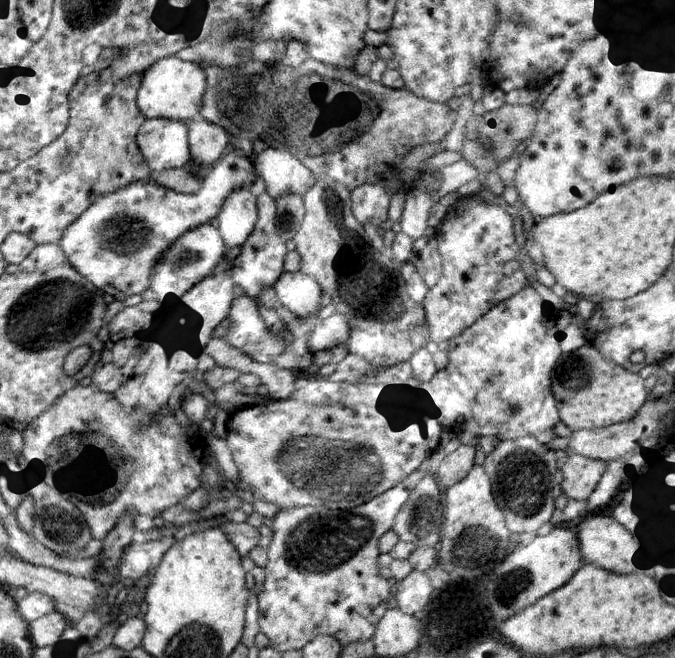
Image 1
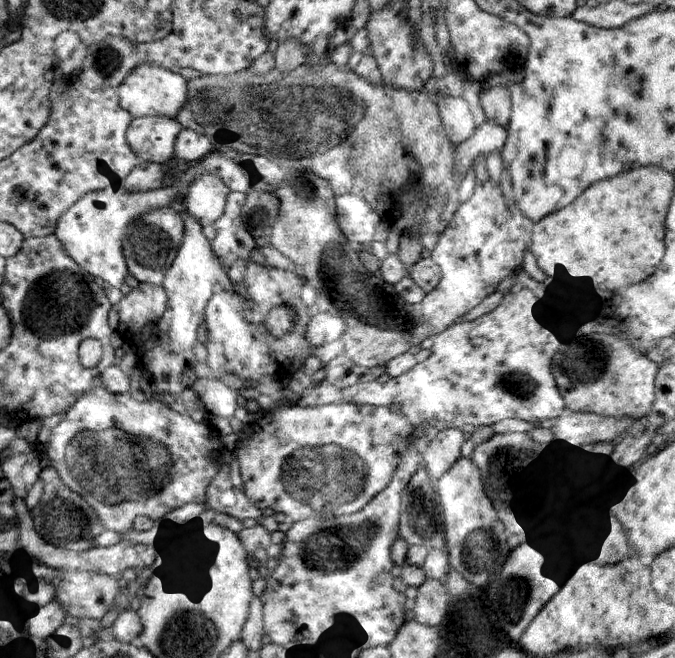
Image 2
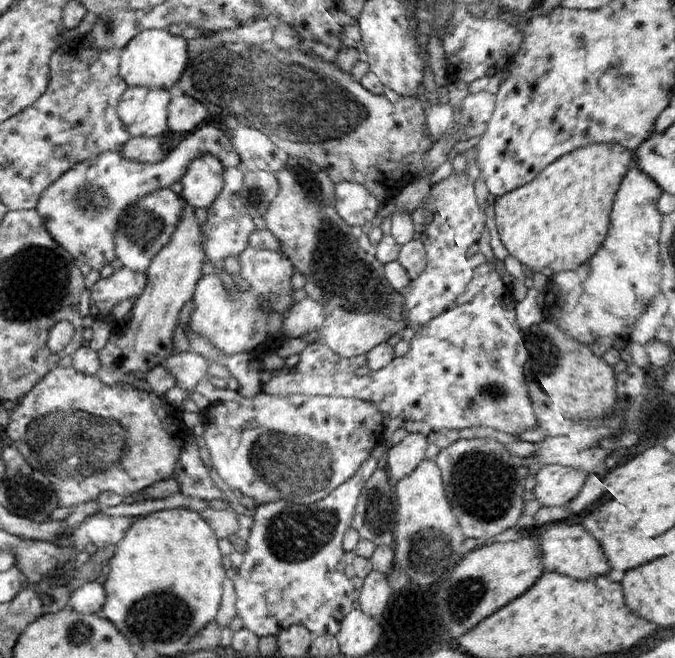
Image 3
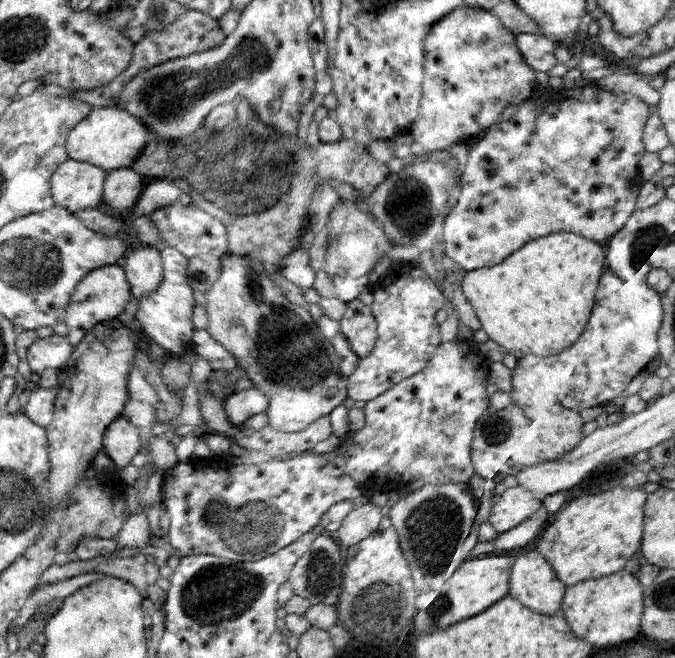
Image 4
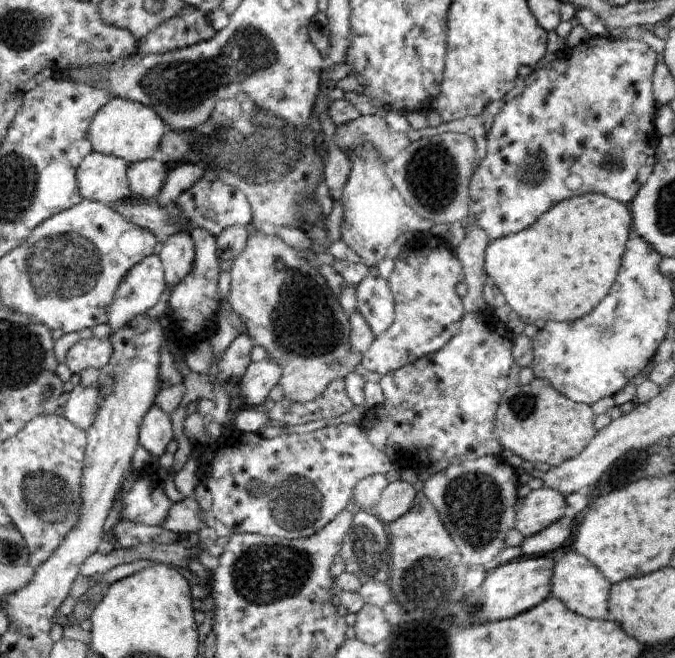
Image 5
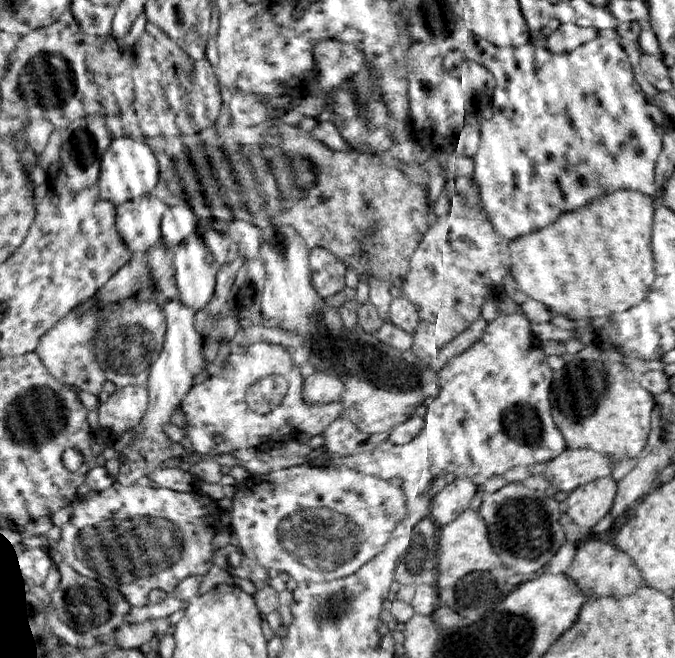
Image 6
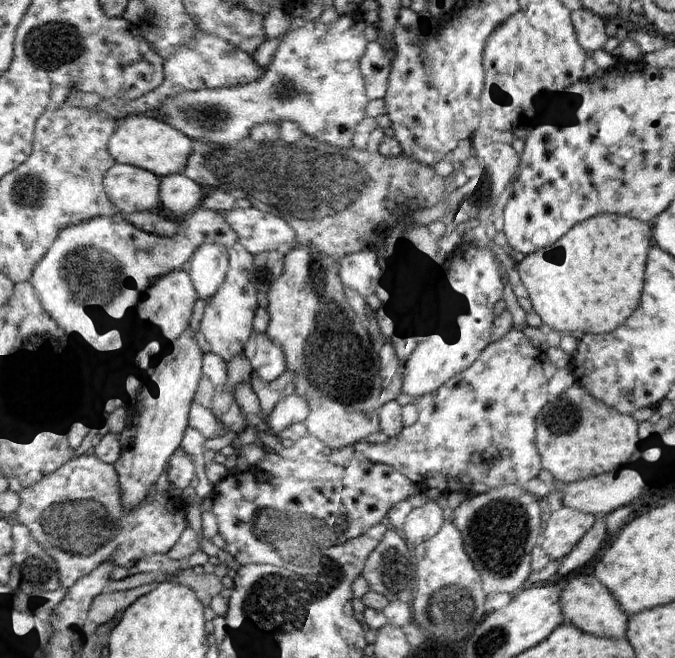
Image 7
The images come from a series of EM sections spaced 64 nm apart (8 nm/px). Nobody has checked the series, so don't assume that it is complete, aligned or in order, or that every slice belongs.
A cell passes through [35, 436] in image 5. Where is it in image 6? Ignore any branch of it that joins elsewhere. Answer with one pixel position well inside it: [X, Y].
[133, 539]

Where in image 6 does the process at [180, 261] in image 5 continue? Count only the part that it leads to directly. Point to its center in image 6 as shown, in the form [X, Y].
[196, 272]

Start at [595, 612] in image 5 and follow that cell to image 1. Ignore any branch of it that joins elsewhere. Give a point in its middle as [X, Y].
[604, 542]

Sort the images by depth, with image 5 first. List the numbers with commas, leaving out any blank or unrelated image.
5, 4, 7, 1, 3, 2, 6

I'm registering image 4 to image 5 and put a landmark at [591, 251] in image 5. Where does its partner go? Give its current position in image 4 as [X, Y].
[567, 287]

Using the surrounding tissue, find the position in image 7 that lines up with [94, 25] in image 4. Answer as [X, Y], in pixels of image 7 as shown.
[125, 37]

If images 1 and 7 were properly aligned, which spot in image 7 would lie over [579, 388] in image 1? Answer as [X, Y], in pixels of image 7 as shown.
[568, 433]

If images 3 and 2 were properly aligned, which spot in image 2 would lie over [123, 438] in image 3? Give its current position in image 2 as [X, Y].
[160, 460]

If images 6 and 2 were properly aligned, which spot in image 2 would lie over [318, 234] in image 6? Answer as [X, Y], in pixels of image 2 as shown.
[347, 182]

